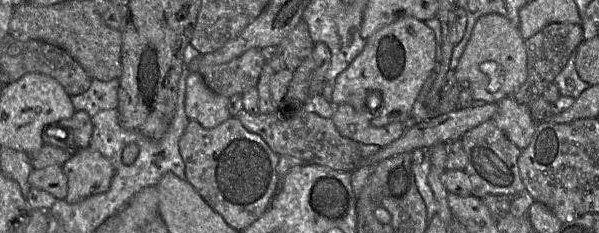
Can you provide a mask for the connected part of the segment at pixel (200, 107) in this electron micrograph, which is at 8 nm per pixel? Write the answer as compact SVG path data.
M190 72L186 82L185 112L190 120L212 129L231 117L231 100L211 90L199 72Z

